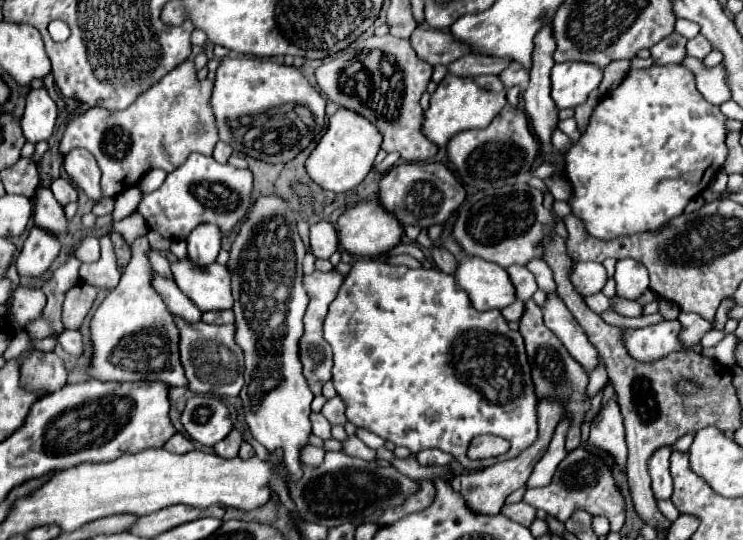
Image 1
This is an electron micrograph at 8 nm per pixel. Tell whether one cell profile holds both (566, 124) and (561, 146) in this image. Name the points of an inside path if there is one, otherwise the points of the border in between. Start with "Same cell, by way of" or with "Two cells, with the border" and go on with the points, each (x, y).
Two cells, with the border (557, 128), (559, 128), (563, 133), (565, 133), (565, 135), (568, 135), (571, 138), (572, 144)

